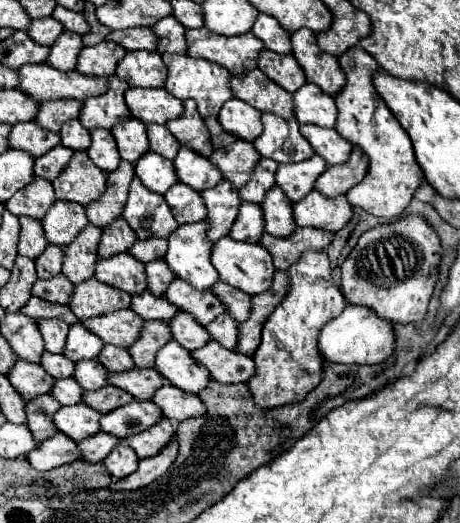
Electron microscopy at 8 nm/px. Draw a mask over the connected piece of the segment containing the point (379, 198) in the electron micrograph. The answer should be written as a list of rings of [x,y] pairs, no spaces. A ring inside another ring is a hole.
[[[355,46],[339,56],[339,64],[347,74],[347,84],[335,96],[335,104],[339,110],[335,130],[351,144],[363,148],[363,152],[369,156],[367,176],[345,196],[355,208],[361,208],[369,214],[397,218],[409,206],[413,192],[423,182],[423,170],[415,160],[409,134],[403,130],[403,126],[397,122],[393,112],[387,108],[387,104],[373,86],[373,74],[379,70],[377,60],[361,46]]]

